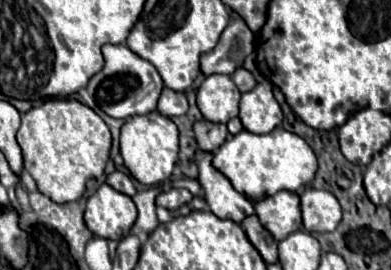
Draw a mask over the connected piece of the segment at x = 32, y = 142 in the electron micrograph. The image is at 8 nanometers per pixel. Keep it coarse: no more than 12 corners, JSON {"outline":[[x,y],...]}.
{"outline":[[77,100],[23,114],[17,142],[39,192],[83,196],[111,150],[107,124]]}

